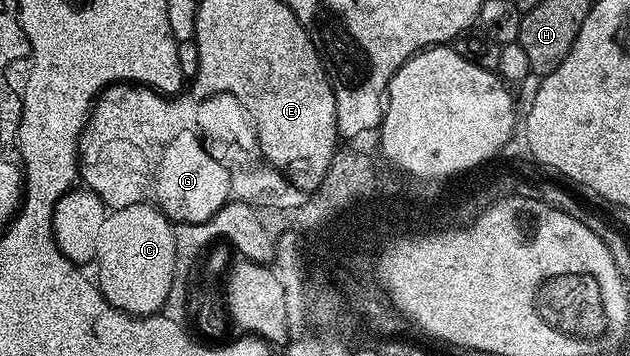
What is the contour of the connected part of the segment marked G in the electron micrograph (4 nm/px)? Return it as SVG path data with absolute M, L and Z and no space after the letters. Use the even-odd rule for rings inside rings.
M188 129L175 135L175 139L166 146L161 145L161 153L157 153L157 161L153 161L153 181L149 181L149 189L145 189L141 204L157 206L174 224L197 225L209 221L228 204L230 177L228 167L213 159L202 138Z

